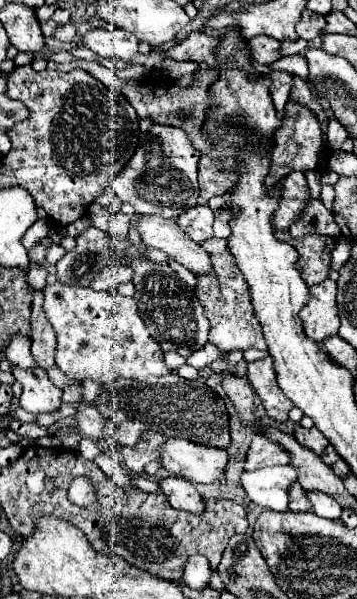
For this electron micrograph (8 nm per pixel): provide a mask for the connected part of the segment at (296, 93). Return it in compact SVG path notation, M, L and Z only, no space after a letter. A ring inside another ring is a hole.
M295 77L295 79L293 79L293 87L291 87L291 99L293 99L293 101L297 101L297 103L305 103L305 107L313 109L313 111L319 115L319 119L321 119L321 123L323 123L323 133L325 133L327 117L325 117L325 113L323 113L321 105L319 105L319 103L317 103L317 101L311 97L311 91L307 89L305 81L301 81L299 77Z

